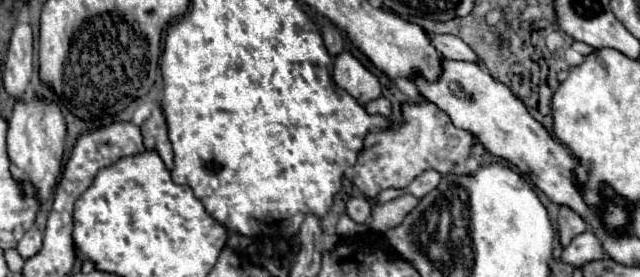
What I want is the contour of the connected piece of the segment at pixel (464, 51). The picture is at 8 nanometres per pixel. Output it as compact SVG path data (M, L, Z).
M428 33L432 47L446 59L460 59L460 61L472 61L476 63L476 53L460 39L454 35L436 35L436 33Z

